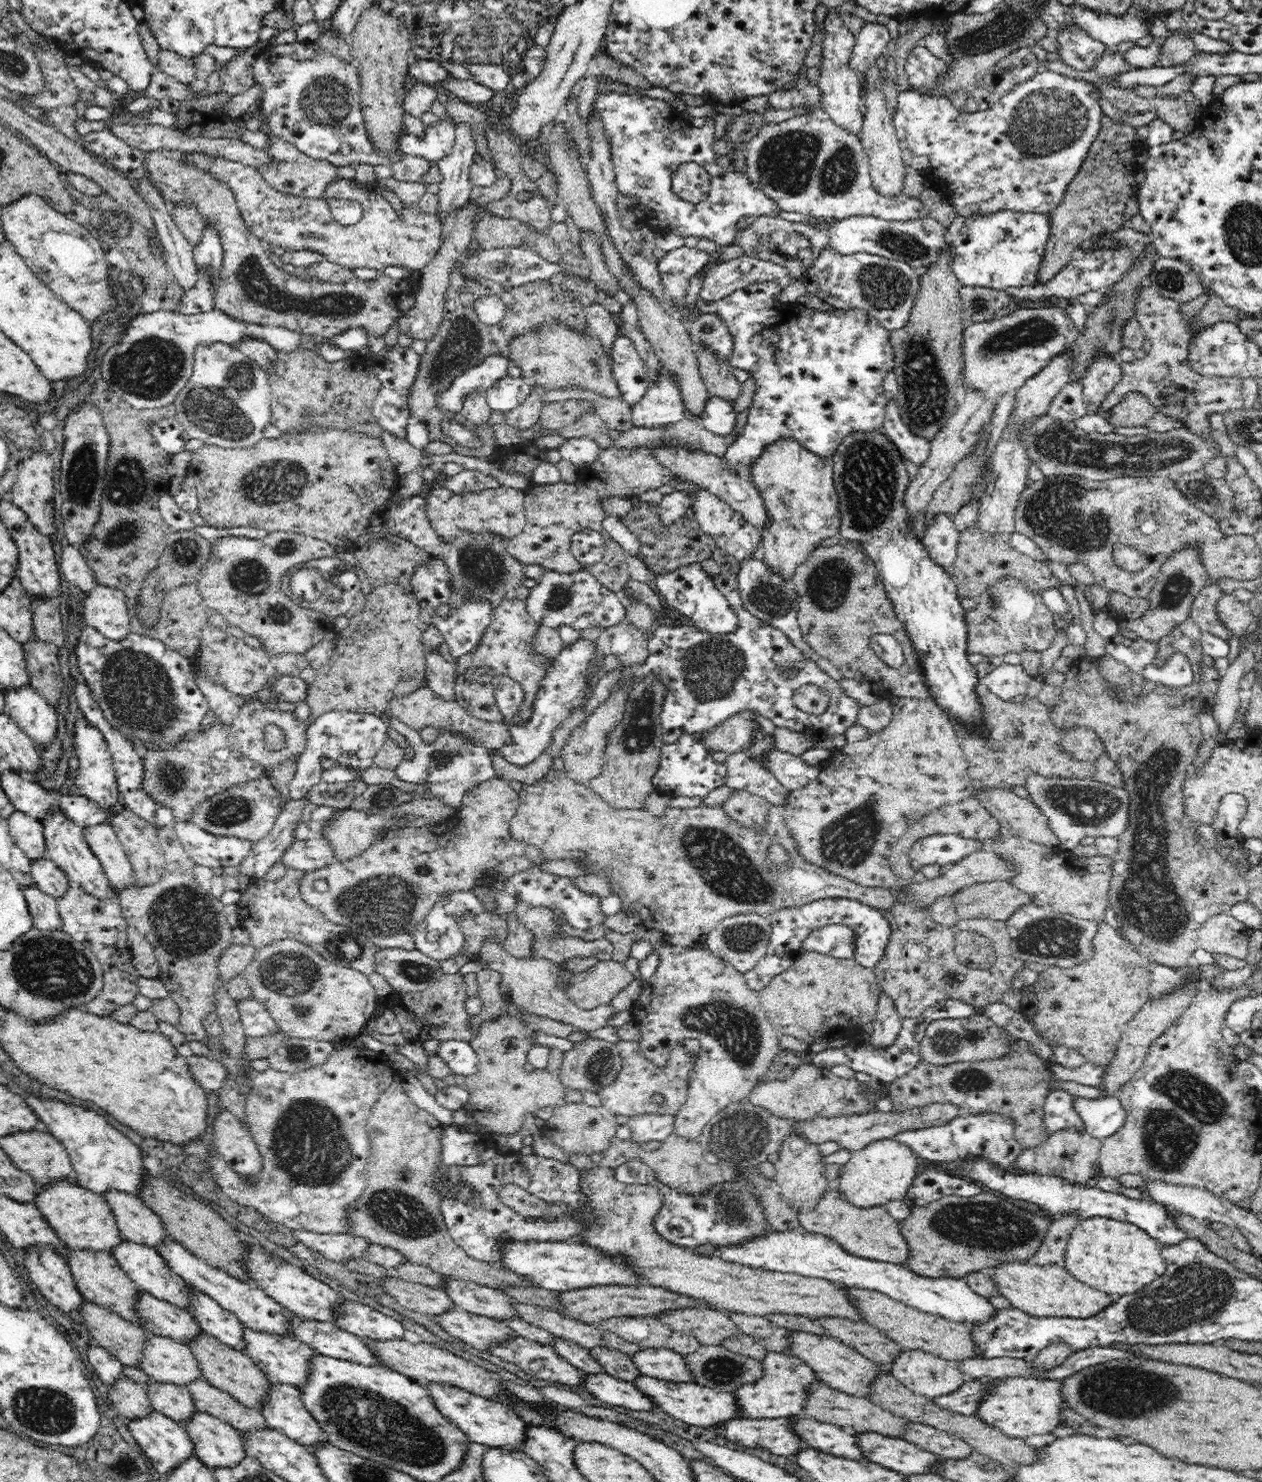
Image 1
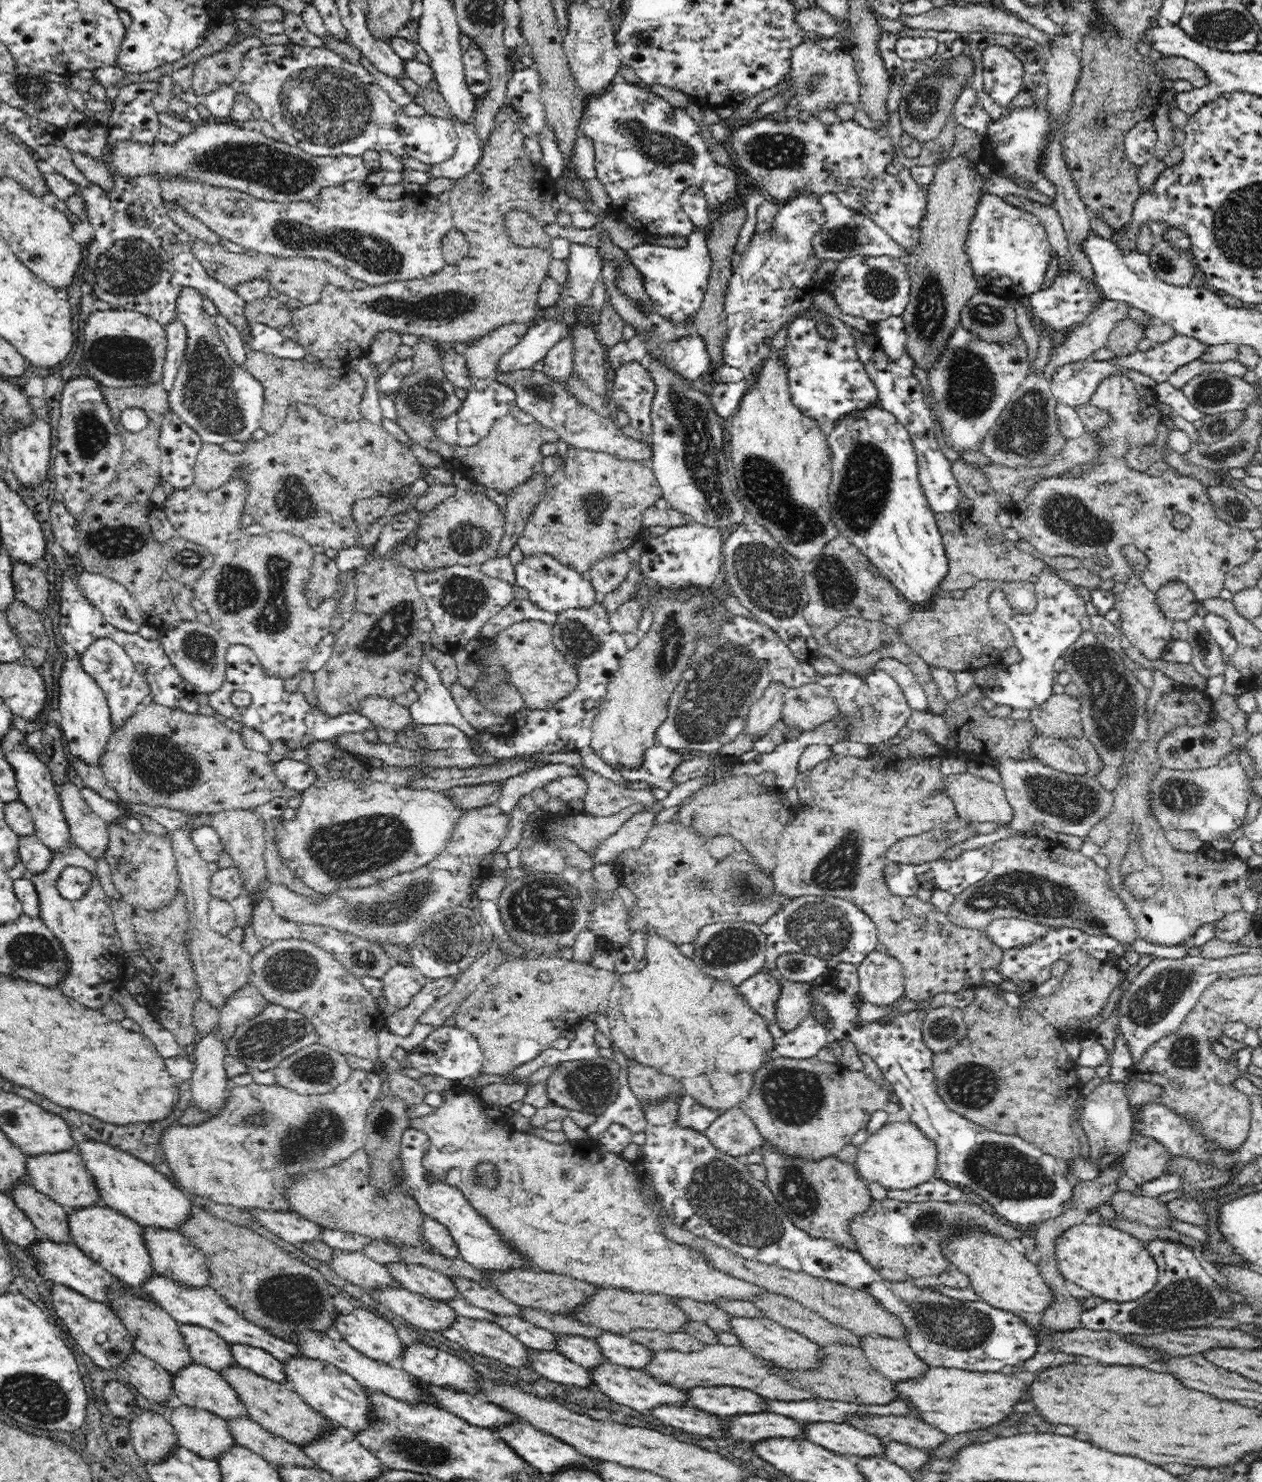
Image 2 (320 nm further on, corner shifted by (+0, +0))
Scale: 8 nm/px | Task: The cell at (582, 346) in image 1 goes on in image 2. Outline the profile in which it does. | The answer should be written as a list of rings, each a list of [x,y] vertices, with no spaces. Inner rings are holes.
[[[530,322],[502,324],[484,337],[472,342],[465,358],[474,380],[494,375],[494,366],[530,329]]]

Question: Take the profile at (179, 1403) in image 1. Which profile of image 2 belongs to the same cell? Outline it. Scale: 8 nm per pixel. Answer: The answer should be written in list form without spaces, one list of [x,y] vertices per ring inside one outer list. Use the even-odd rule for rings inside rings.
[[[183,1404],[169,1408],[166,1416],[177,1442],[204,1458],[215,1459],[218,1451],[234,1441],[223,1418],[212,1411]]]

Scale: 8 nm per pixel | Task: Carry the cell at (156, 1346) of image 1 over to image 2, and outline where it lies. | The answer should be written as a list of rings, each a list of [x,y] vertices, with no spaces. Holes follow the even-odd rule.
[[[192,1361],[186,1362],[184,1366],[178,1366],[170,1373],[169,1384],[171,1392],[180,1398],[182,1404],[212,1411],[223,1419],[246,1416],[244,1405],[240,1404],[236,1391],[217,1370],[212,1370],[209,1366],[196,1364]]]

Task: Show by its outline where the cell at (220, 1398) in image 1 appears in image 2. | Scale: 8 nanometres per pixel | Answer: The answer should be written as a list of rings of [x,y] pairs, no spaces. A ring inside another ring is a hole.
[[[248,1416],[224,1418],[223,1421],[229,1429],[234,1442],[239,1443],[240,1446],[248,1447],[252,1452],[259,1454],[272,1465],[314,1465],[312,1459],[304,1455],[299,1445],[265,1430]]]

